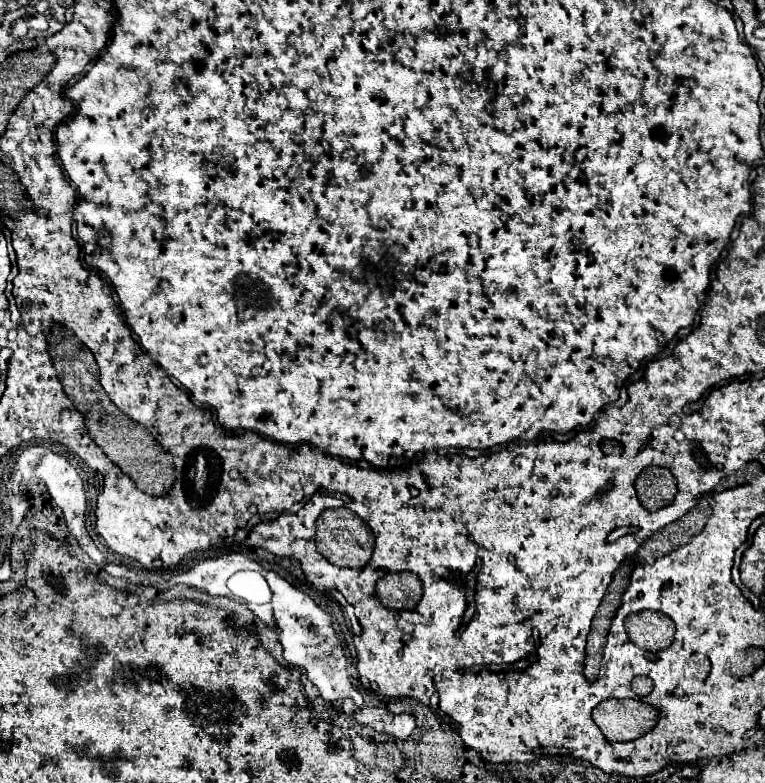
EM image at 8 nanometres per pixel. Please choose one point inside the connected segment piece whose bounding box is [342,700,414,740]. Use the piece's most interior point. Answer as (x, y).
(400, 725)

